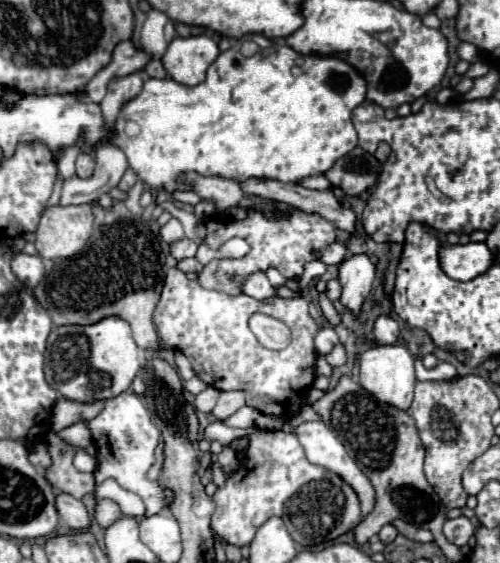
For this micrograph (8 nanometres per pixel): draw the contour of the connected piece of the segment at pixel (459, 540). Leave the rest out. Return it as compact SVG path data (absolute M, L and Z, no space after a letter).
M457 517L457 519L447 519L445 521L443 533L445 533L447 541L451 541L457 547L463 547L471 539L473 529L475 527L473 527L473 523L467 517Z

